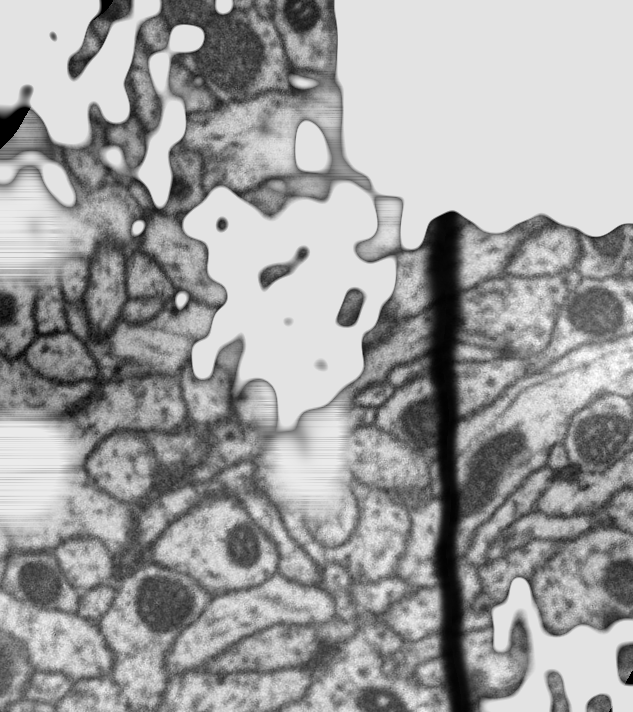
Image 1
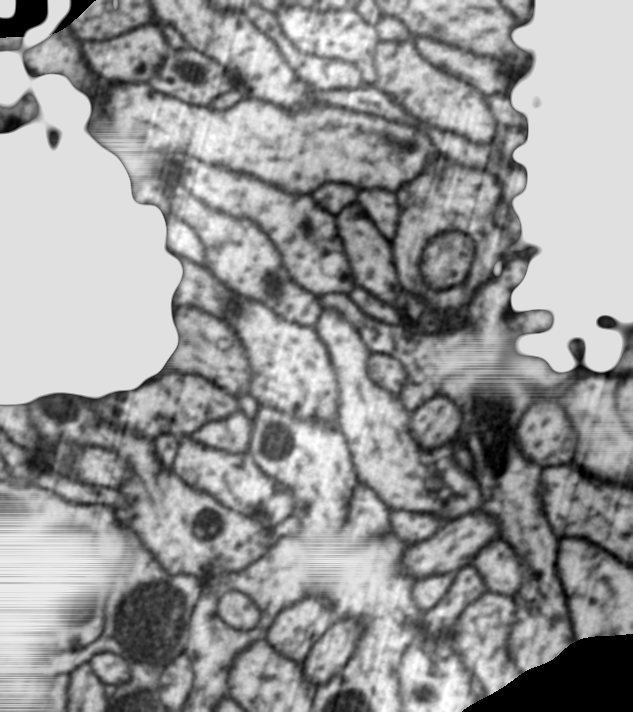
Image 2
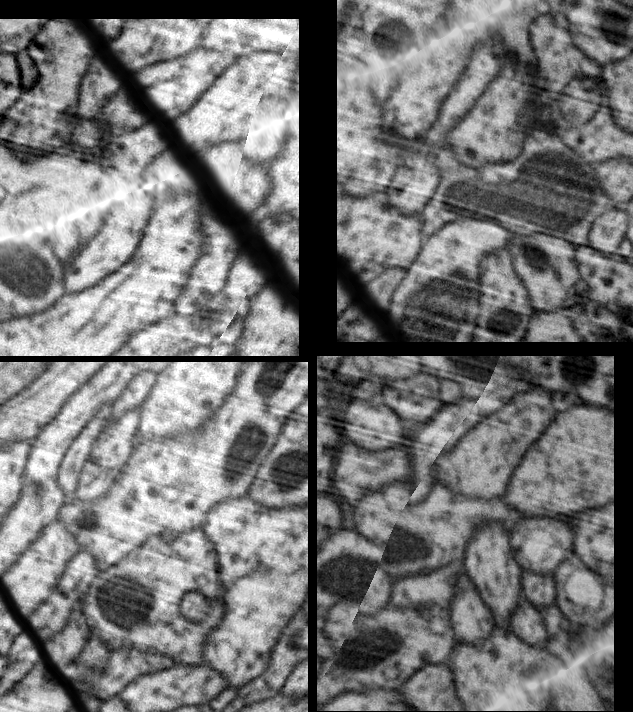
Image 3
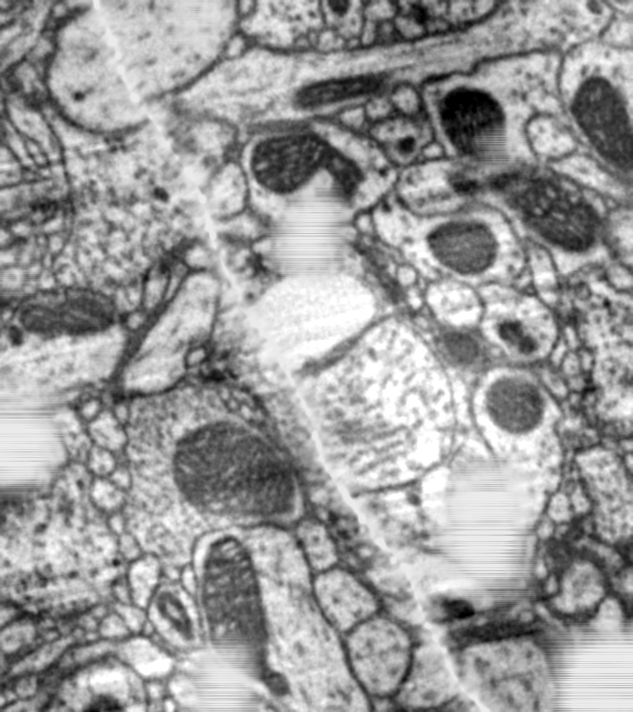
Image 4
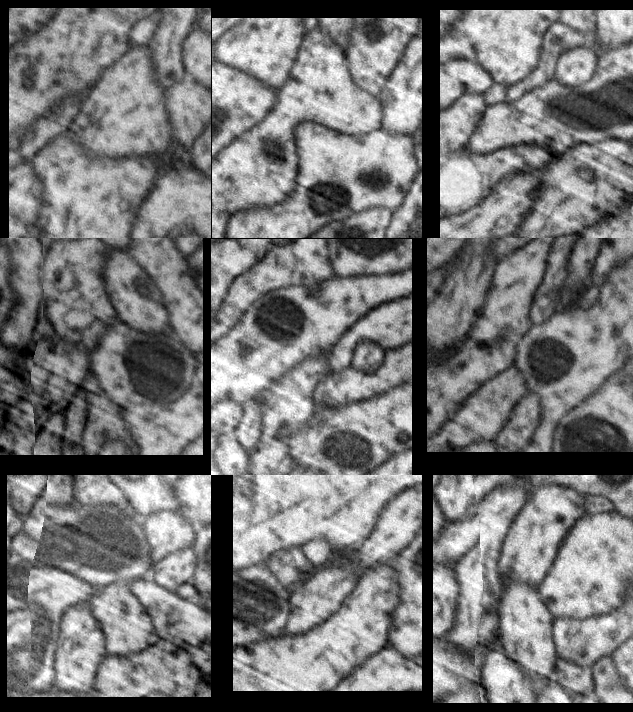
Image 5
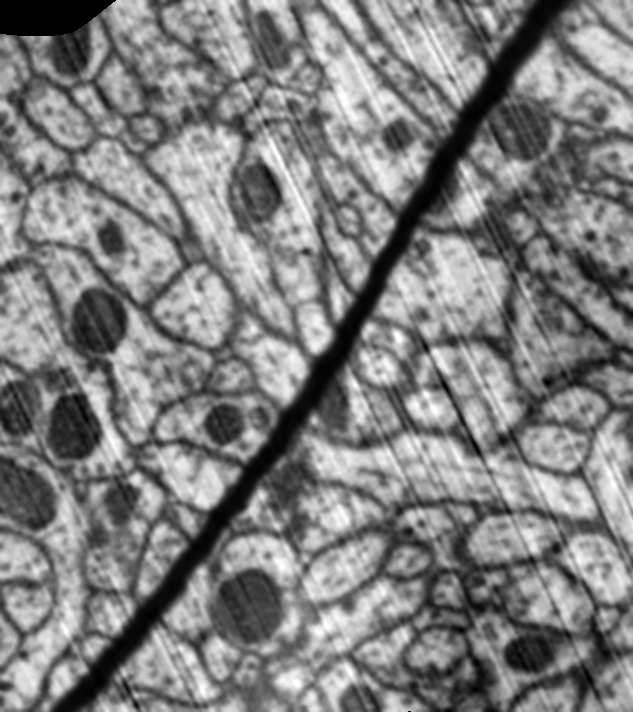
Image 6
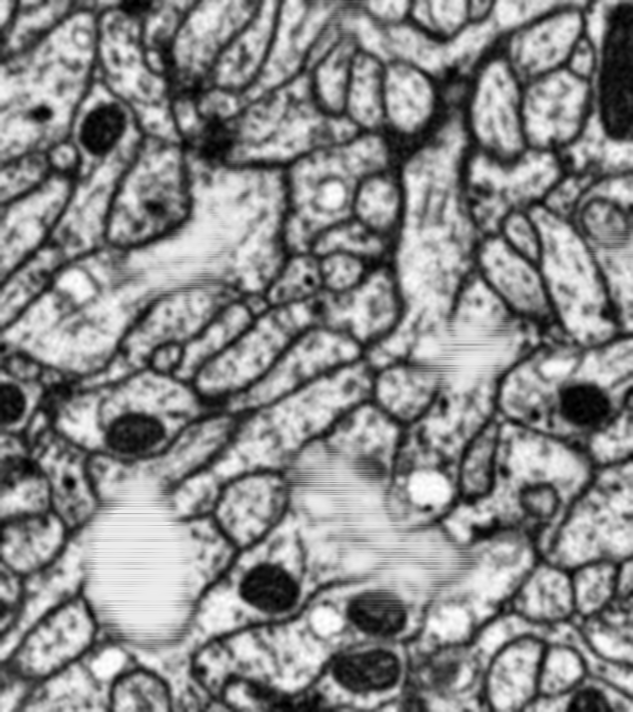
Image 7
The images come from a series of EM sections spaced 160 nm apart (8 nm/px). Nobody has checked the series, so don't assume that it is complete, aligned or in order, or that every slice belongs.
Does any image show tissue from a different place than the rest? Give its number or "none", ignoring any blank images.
4

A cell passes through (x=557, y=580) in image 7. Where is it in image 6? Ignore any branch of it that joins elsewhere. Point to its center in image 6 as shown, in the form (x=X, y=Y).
(x=117, y=616)

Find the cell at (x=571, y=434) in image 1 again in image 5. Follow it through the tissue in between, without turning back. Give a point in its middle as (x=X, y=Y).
(x=225, y=418)

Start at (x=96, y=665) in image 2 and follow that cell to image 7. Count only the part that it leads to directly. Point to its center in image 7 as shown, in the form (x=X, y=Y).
(x=593, y=586)

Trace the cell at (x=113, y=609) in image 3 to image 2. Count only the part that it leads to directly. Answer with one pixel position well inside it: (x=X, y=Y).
(x=446, y=198)

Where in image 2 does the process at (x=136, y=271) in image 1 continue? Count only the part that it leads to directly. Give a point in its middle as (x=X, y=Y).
(x=367, y=517)

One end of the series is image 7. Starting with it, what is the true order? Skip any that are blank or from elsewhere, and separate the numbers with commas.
7, 6, 5, 3, 2, 1

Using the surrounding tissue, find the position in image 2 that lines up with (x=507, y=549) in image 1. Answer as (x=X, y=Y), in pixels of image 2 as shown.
(x=327, y=69)

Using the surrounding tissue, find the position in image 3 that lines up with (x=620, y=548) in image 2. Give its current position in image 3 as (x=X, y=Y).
(x=540, y=439)

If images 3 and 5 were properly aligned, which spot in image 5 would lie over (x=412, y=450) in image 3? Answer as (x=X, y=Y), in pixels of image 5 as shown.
(x=468, y=552)

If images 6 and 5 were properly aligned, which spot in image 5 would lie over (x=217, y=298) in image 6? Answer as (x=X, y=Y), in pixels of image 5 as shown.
(x=244, y=37)

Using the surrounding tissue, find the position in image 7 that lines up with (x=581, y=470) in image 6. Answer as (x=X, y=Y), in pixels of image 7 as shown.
(x=438, y=84)

